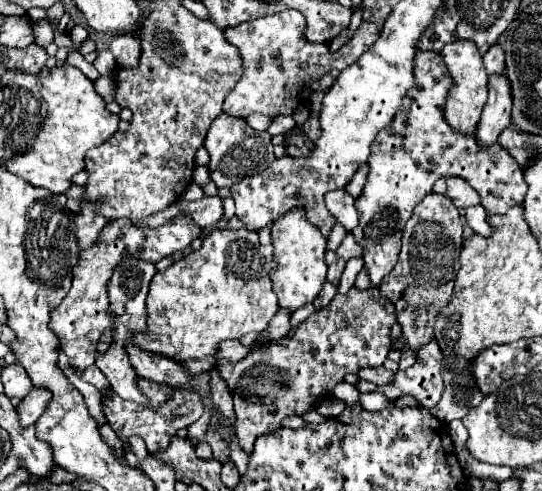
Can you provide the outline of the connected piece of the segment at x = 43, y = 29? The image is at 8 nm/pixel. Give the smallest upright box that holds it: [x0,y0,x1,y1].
[29,19,55,47]

